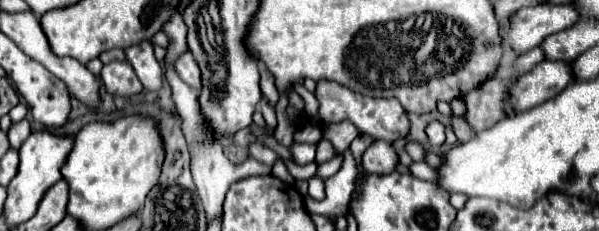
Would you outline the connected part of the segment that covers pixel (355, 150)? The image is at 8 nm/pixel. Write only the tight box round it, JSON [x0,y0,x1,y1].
[350,135,374,174]

